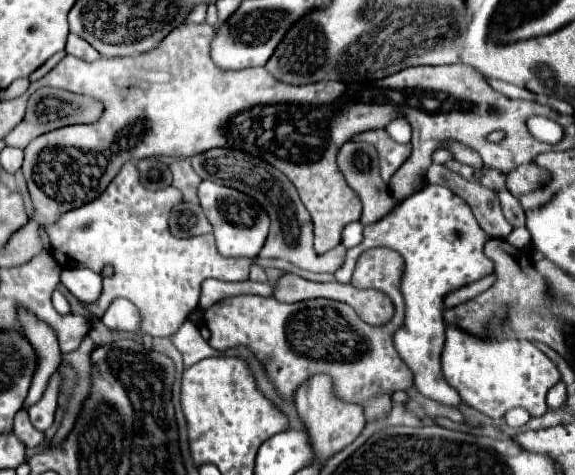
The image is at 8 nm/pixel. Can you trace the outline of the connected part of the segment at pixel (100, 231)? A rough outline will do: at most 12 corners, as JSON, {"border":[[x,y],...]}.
{"border":[[125,162],[93,202],[45,226],[51,252],[101,274],[139,334],[171,336],[201,282],[249,278],[211,234],[175,238],[181,190]]}

